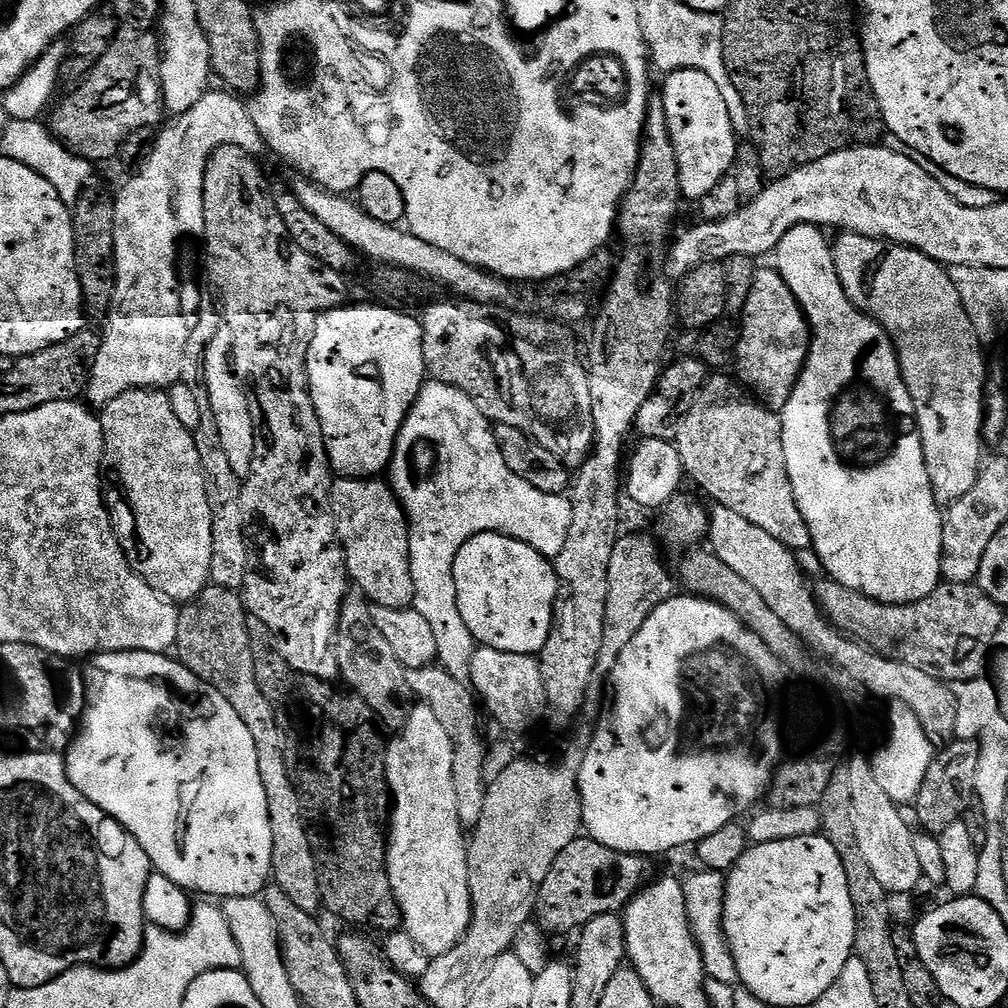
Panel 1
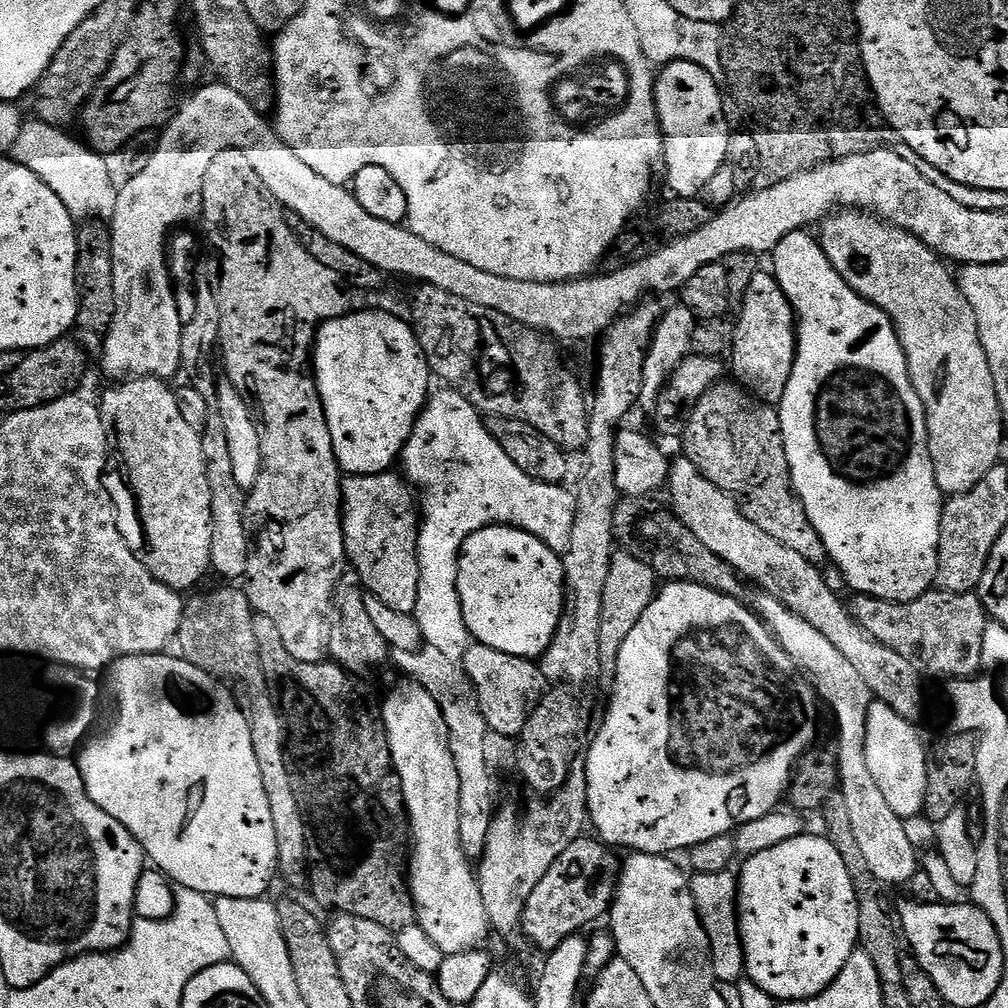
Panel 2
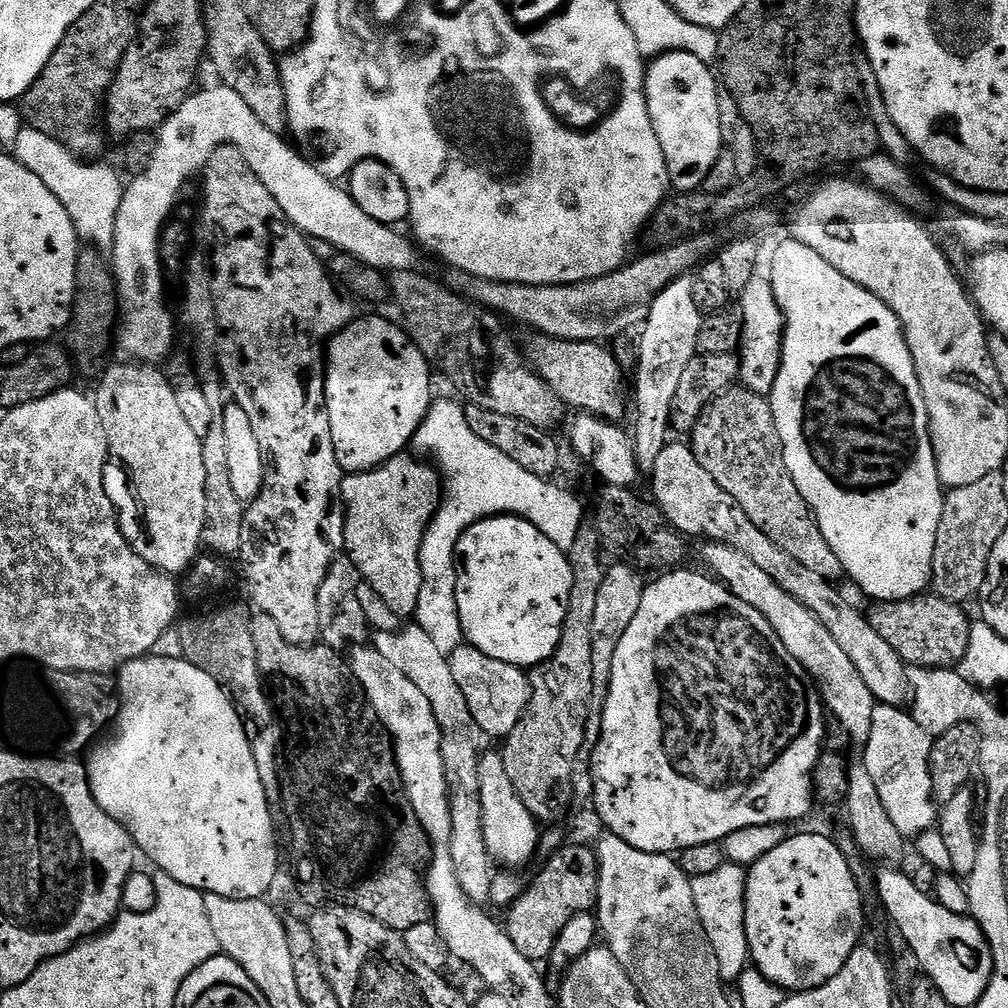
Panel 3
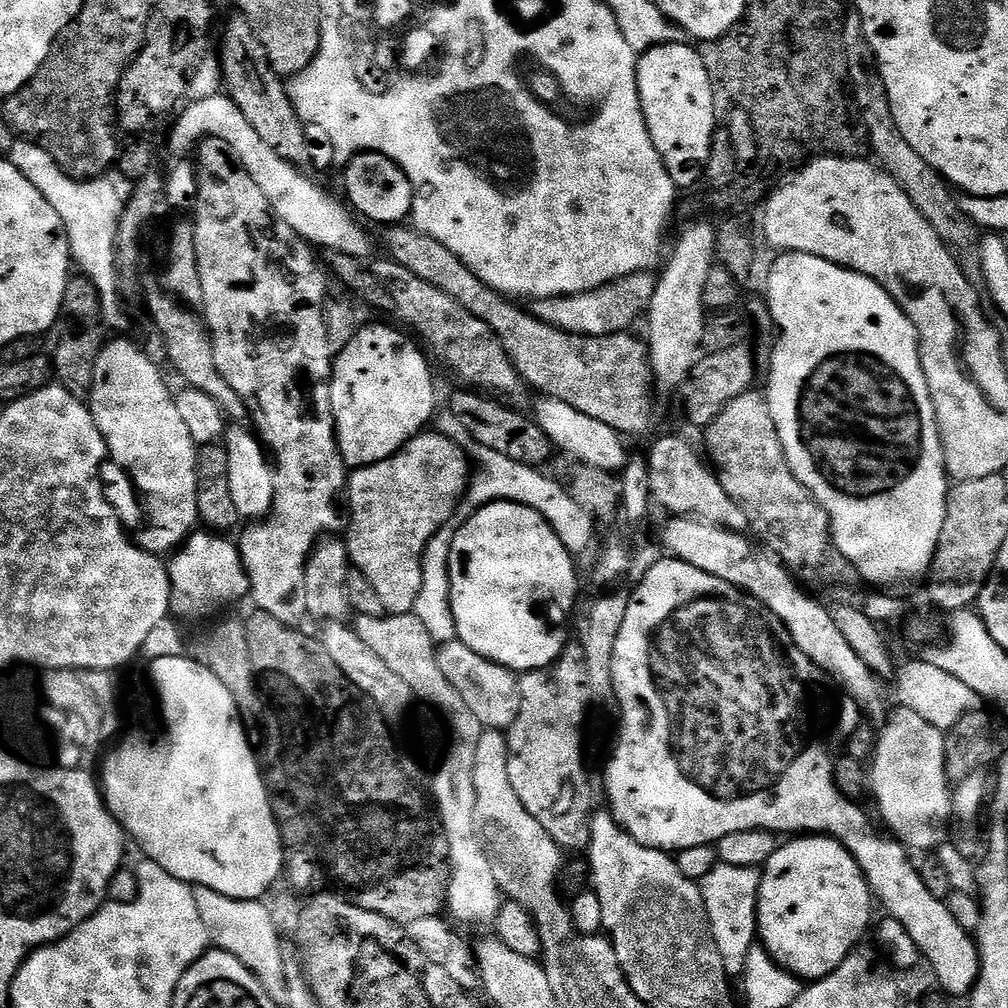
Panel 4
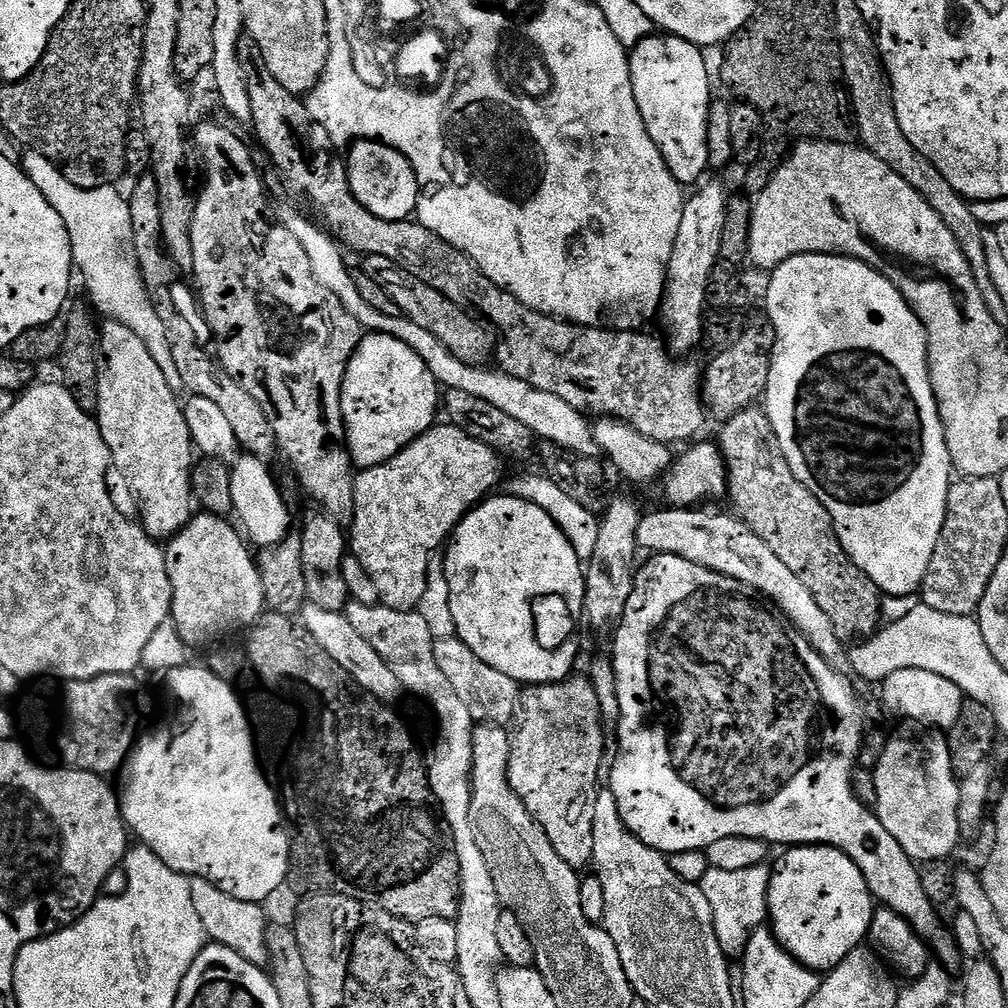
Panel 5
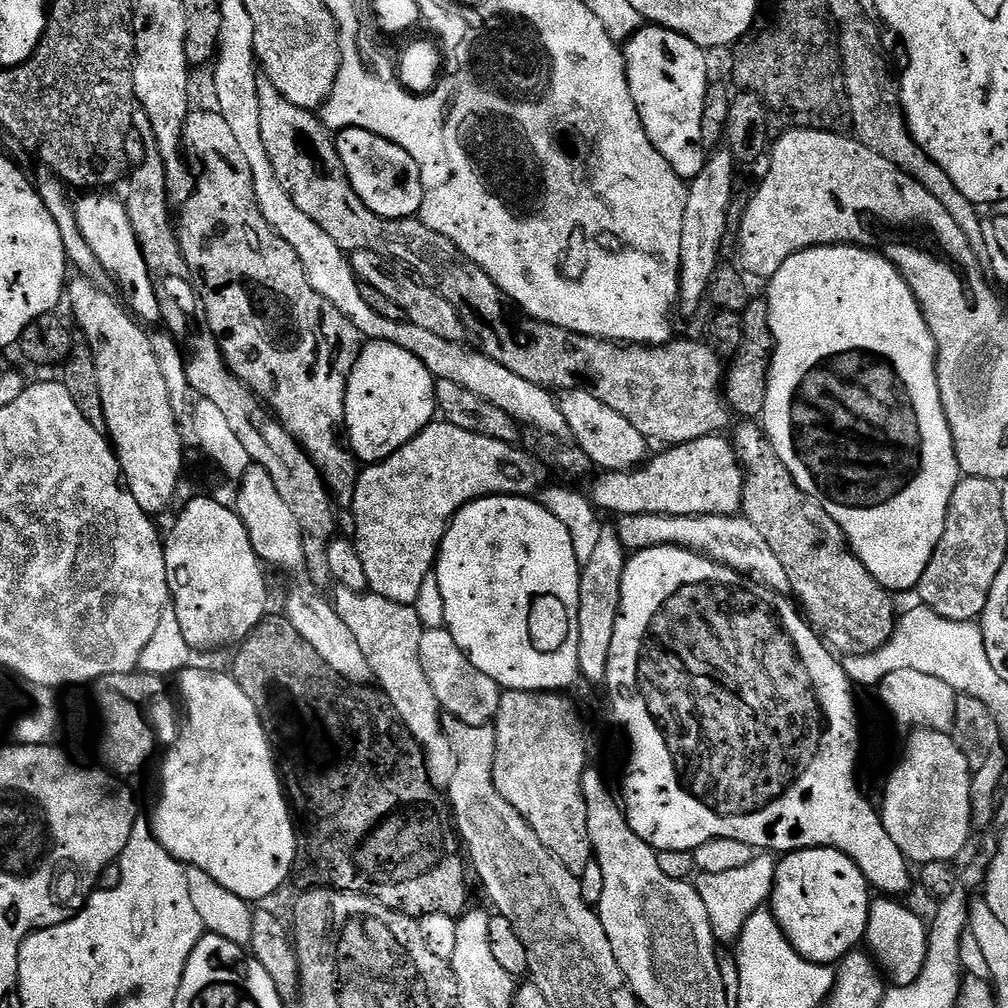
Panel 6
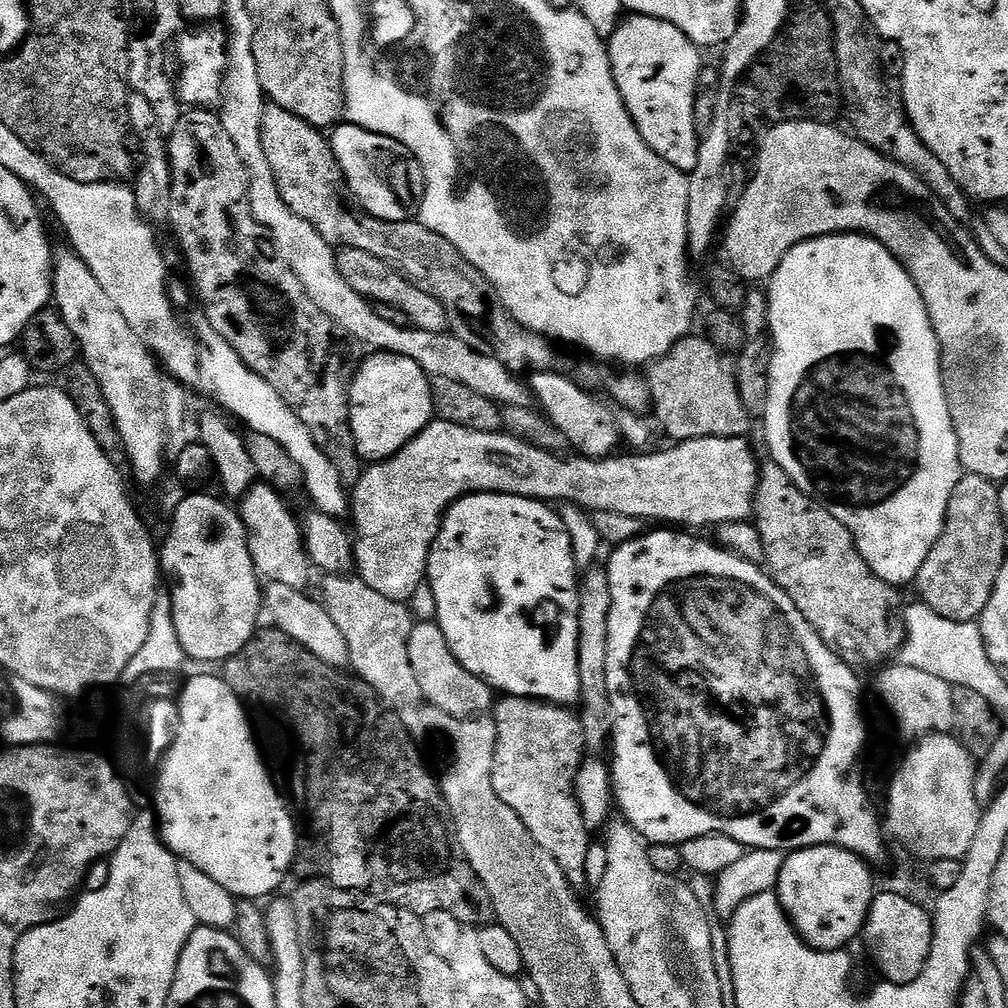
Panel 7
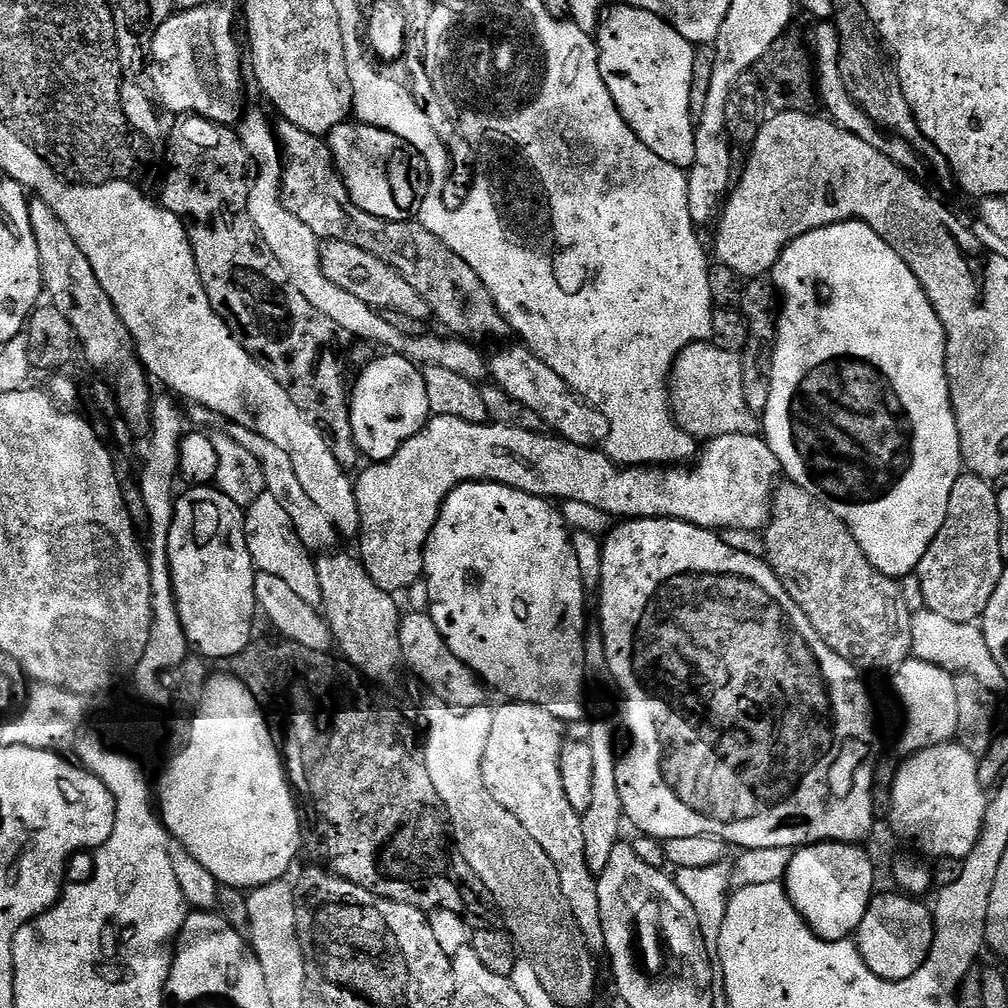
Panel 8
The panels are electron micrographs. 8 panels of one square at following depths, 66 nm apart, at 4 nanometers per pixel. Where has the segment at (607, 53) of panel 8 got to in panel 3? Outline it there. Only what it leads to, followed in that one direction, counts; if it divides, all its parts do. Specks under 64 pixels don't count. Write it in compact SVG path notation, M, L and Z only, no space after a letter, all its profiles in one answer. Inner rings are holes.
M662 53L647 65L644 72L646 106L668 163L669 185L677 193L703 189L704 180L725 147L720 121L721 95L713 69L693 54Z

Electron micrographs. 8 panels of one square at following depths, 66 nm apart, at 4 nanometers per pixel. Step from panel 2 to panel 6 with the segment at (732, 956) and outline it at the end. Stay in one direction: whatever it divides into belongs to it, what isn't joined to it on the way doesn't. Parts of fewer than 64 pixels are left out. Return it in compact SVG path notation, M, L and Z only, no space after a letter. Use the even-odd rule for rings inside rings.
M757 854L739 870L729 870L722 874L700 872L695 877L695 890L702 898L702 902L706 902L706 914L710 914L710 926L717 941L735 942L739 940L744 923L771 901L772 887L776 881L777 863L775 855Z

